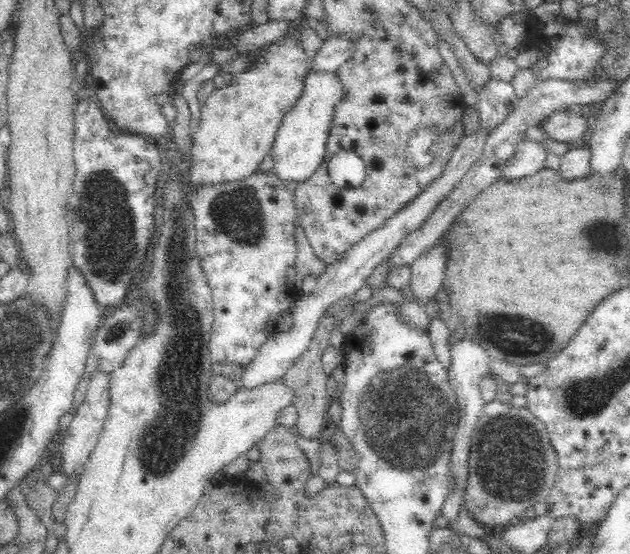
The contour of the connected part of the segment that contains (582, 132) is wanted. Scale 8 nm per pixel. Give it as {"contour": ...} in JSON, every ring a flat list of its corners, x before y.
{"contour":[[555,110,541,122,541,125,554,140,571,145,577,145,578,140,584,138,590,130,586,113,576,114,567,110]]}

